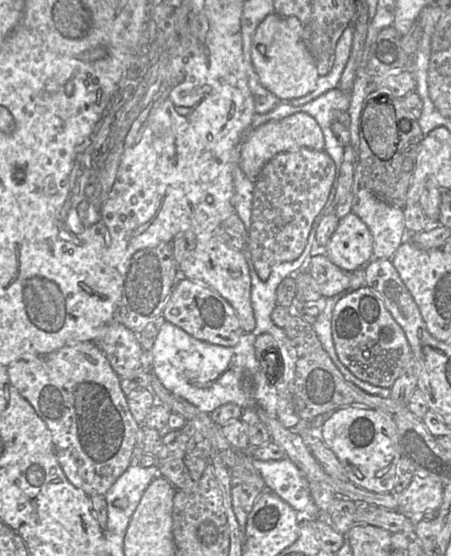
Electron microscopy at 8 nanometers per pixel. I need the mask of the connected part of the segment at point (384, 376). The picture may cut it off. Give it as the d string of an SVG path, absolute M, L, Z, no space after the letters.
M361 287L346 294L335 304L331 331L340 361L360 380L390 389L412 361L412 350L400 325L386 309L381 296Z

